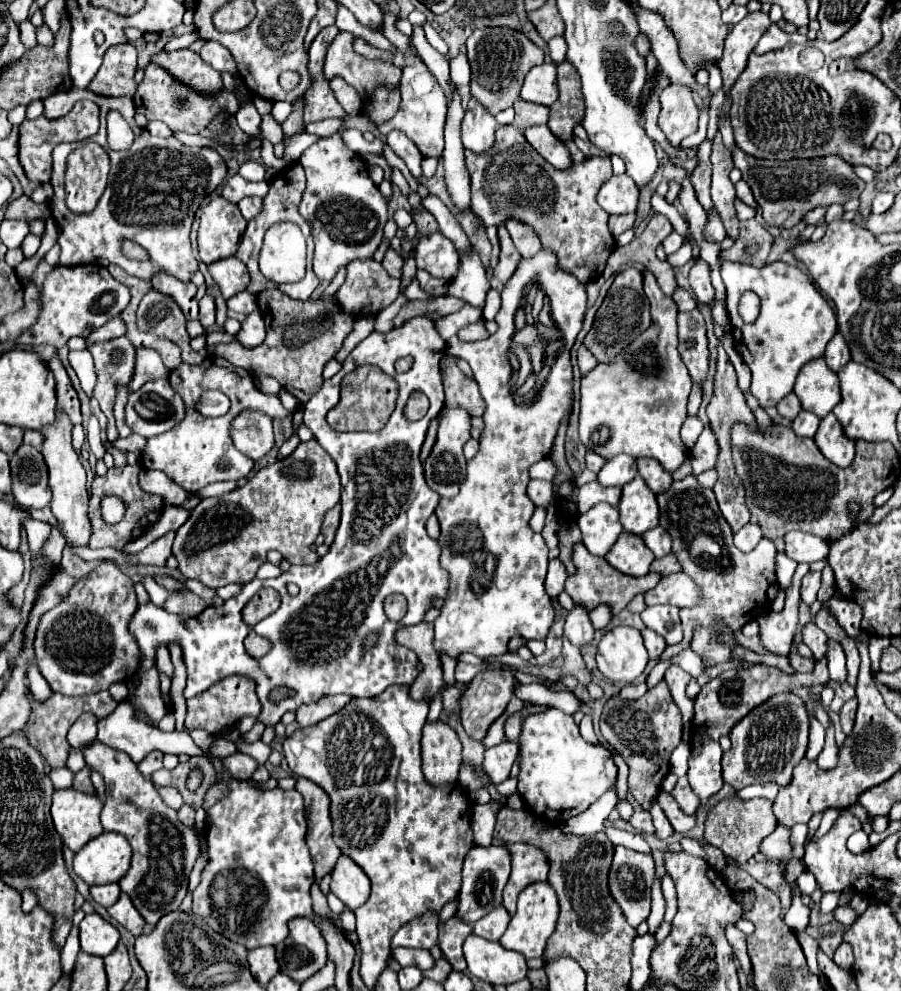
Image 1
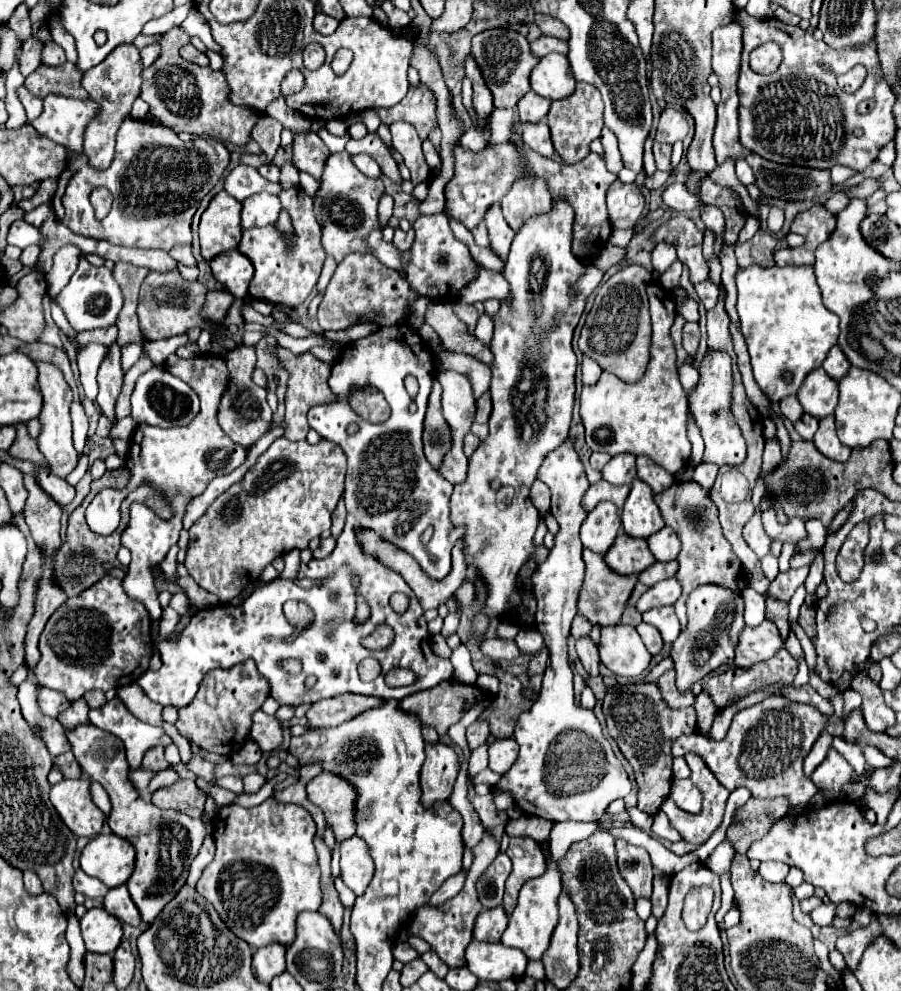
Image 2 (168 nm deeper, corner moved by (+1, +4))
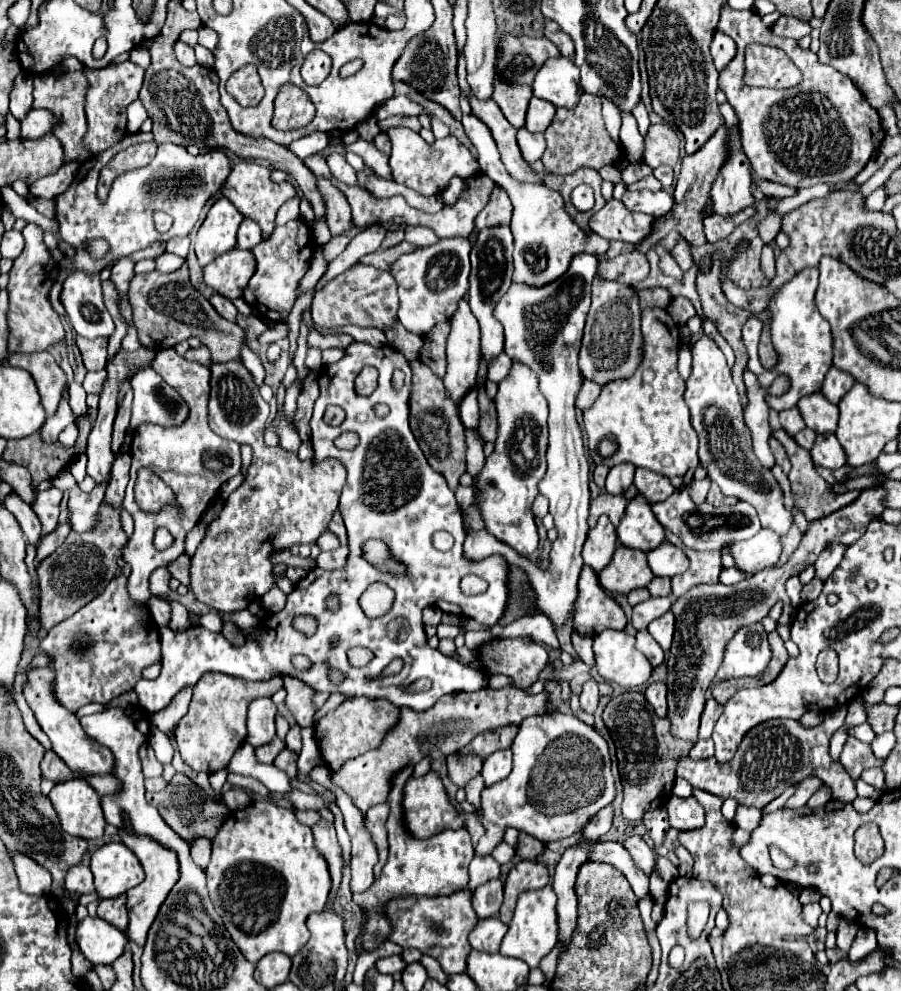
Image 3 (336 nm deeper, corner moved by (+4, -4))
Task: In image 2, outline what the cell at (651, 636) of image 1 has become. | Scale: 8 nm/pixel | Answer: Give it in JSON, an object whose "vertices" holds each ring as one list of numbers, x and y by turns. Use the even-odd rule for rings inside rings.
{"vertices":[[641,623,637,627,637,631,639,631,639,635,641,635,641,639,643,639,645,647,647,647,647,651,651,655,657,655,661,651,661,647,663,647,663,639,661,639,659,631,653,625,647,625,647,623]]}

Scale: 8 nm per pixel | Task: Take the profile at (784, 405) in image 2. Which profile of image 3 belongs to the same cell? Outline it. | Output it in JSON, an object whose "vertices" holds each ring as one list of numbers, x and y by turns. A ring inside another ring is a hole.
{"vertices":[[796,407,780,411,780,423,788,435,796,435,798,431,804,429,804,419,800,417,800,411]]}

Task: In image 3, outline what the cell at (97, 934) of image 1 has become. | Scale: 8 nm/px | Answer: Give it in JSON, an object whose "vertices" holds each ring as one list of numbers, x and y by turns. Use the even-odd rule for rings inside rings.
{"vertices":[[86,917,76,927,76,941,92,965,110,965,122,955,128,939,100,917]]}

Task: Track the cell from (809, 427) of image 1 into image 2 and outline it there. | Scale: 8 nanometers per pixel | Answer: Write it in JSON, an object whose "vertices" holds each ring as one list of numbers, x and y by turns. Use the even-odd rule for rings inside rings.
{"vertices":[[805,413,805,415,795,423,795,429,797,429,797,433,799,433,803,439,811,441,813,435,815,435,815,431,817,431,817,425,819,425,819,421]]}

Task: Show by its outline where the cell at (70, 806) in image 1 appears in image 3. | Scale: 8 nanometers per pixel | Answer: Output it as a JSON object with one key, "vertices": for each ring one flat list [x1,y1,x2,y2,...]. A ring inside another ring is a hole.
{"vertices":[[74,777,66,783,58,783,48,797,64,831,86,841,104,835,106,823,100,809,100,797,86,779]]}

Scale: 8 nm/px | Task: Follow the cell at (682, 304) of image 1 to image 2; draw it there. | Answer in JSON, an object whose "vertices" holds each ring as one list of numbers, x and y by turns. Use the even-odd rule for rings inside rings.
{"vertices":[[687,299,687,303,681,307,681,315,687,321,699,321,699,305,693,299]]}

